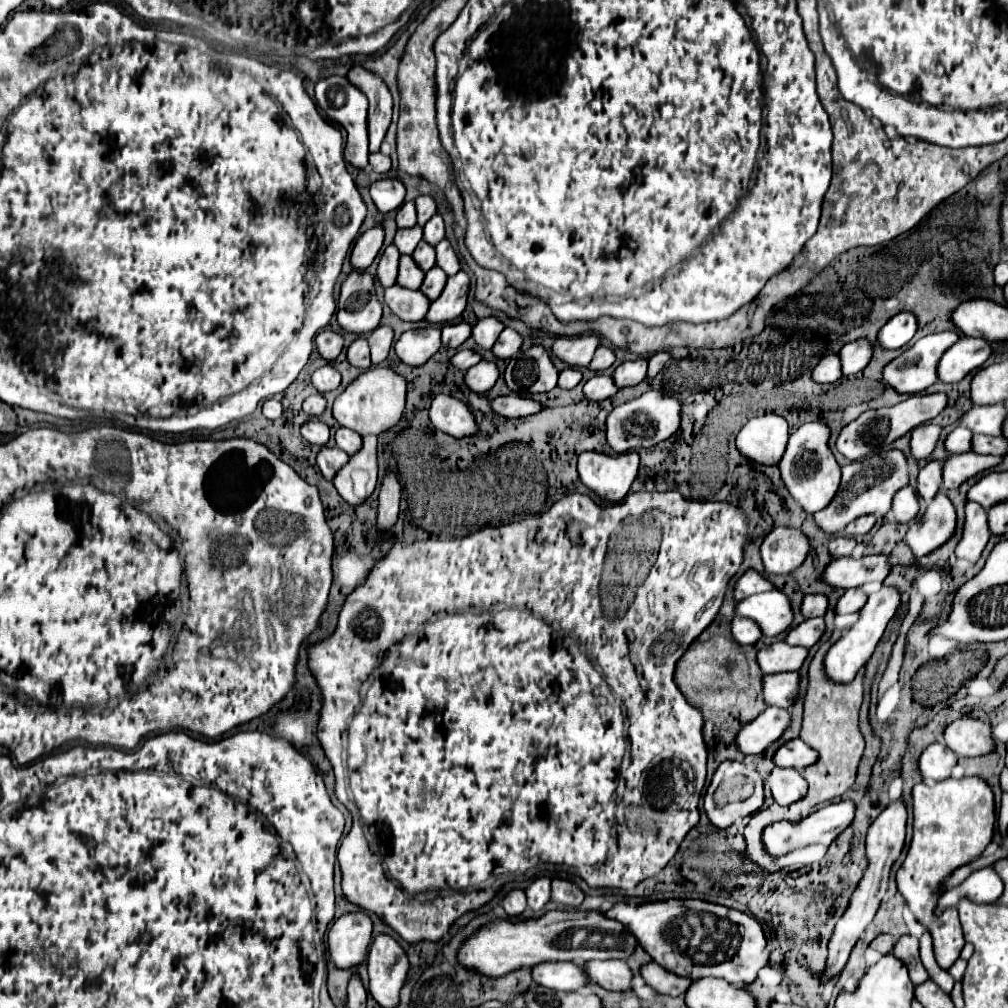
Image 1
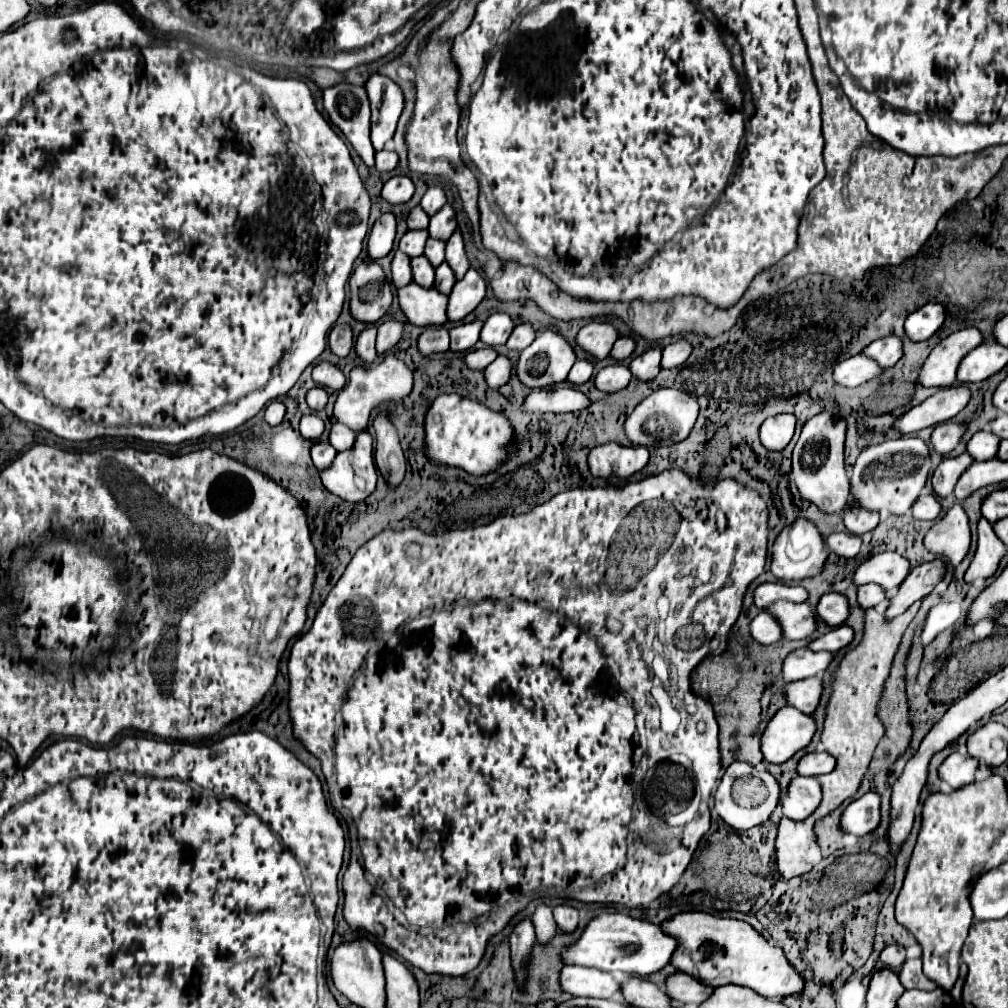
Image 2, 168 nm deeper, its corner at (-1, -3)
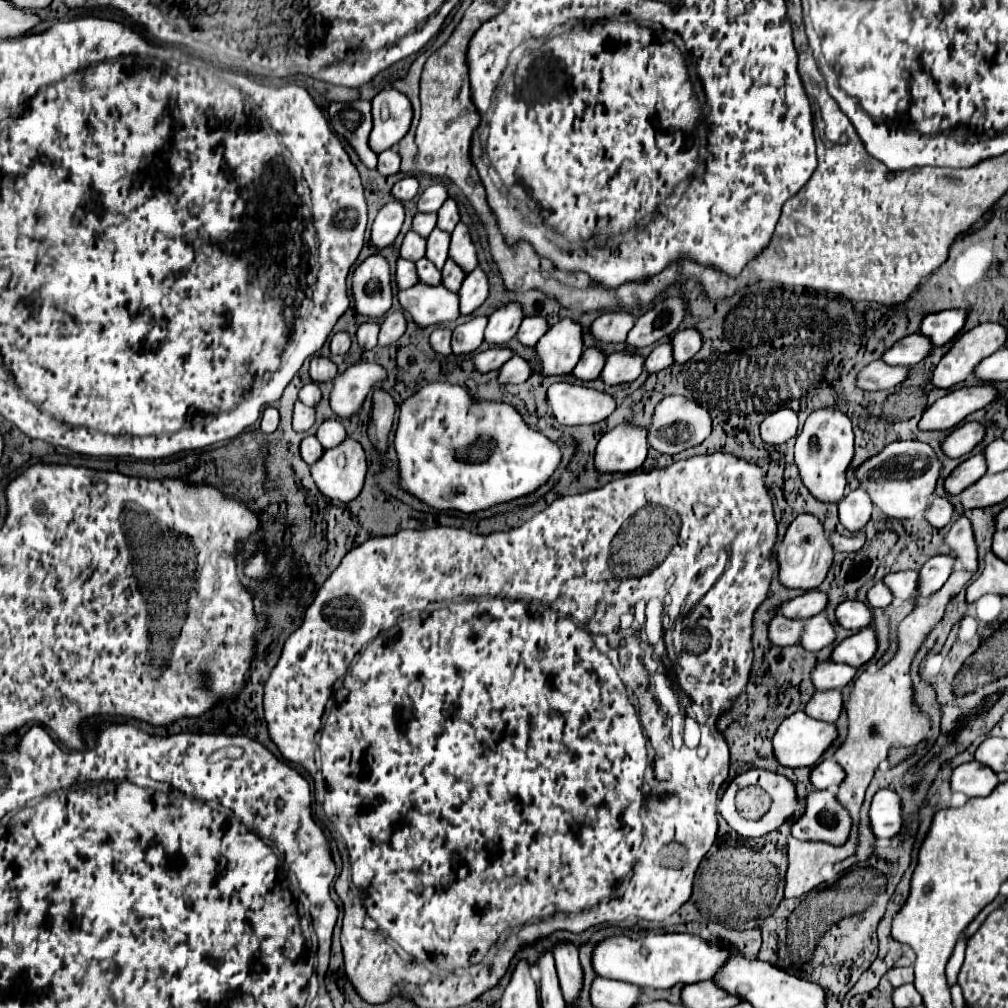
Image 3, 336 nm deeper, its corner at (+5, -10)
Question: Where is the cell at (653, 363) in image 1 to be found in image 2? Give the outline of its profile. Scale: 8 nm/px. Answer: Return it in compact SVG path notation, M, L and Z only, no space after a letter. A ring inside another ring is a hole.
M680 338L668 346L664 346L664 354L662 354L662 368L676 368L682 366L688 356L692 354L692 344L686 338Z

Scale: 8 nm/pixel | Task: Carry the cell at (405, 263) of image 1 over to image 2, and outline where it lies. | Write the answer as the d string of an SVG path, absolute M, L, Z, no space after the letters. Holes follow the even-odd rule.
M424 256L412 258L412 274L414 274L416 284L420 284L424 288L434 286L434 266L428 262L428 258L424 258Z

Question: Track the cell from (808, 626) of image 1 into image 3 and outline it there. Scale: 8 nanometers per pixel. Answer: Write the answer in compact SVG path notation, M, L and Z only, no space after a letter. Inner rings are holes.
M864 629L864 631L858 631L858 633L846 637L844 641L840 641L832 649L830 661L860 667L862 663L870 661L874 651L876 651L876 635L872 629Z

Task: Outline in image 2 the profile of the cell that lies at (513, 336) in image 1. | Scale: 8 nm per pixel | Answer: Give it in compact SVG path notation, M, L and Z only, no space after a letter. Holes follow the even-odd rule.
M528 322L526 324L518 324L514 328L514 332L512 332L512 336L508 338L506 346L508 348L516 348L516 350L524 350L534 342L534 338L536 338L536 328L534 326L528 326Z

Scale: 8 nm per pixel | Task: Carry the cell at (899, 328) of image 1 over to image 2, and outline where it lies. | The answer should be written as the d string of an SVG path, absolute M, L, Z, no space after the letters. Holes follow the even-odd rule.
M924 304L906 318L906 336L914 342L934 336L946 320L946 308L942 304Z

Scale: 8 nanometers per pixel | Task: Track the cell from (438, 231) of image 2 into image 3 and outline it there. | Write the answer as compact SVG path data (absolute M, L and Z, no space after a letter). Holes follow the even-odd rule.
M446 199L444 205L438 211L438 223L436 223L436 227L446 231L446 233L452 233L452 229L456 227L458 221L460 221L460 215L458 215L458 207L456 207L454 199Z

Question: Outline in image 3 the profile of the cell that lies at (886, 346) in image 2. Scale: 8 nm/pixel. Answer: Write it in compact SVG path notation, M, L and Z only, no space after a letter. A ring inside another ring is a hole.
M914 333L914 335L908 335L908 337L900 339L890 349L886 349L882 353L882 361L886 361L886 365L910 367L910 365L916 365L918 361L922 361L930 353L930 349L932 347L926 341L926 337Z

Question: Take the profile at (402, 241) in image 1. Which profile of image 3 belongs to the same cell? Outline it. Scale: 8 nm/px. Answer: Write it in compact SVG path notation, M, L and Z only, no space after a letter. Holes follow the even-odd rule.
M408 231L404 237L404 243L400 247L400 255L412 263L416 263L418 259L422 259L426 253L426 239L418 237L418 233Z

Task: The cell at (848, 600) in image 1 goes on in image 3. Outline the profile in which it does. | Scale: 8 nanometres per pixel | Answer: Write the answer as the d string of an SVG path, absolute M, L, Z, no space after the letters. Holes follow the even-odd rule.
M876 583L874 587L870 587L868 589L868 603L870 603L870 607L874 607L874 609L884 609L884 607L888 607L890 603L892 603L892 593L890 593L890 589L886 587L886 585L882 585L882 583Z

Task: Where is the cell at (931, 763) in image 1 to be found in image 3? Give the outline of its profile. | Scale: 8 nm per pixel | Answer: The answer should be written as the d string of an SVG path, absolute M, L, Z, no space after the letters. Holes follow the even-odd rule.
M976 759L970 763L958 765L950 777L952 791L960 791L966 797L988 795L996 785L998 785L996 773Z

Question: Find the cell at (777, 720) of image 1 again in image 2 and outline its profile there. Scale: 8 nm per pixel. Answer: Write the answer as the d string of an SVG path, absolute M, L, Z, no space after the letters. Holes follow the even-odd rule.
M784 706L768 722L762 736L762 754L772 764L784 764L796 752L804 750L812 736L816 734L816 722L812 716L796 710L794 706Z

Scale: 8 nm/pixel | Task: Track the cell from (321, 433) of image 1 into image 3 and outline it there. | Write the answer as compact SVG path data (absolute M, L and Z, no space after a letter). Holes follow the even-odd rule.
M296 401L294 405L294 431L308 431L314 425L314 409Z

